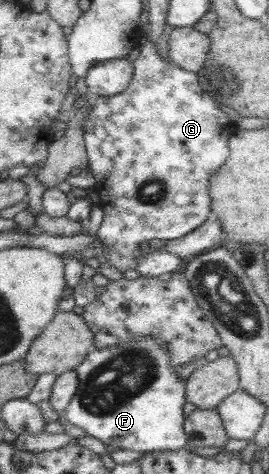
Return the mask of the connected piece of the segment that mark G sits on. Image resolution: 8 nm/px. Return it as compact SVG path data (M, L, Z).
M143 34L142 41L140 42L140 54L134 61L134 80L125 92L111 97L95 96L92 95L93 106L91 113L88 114L87 121L84 125L84 143L89 157L90 171L96 179L93 185L94 191L100 197L100 205L104 212L103 221L97 231L97 236L107 247L107 262L117 269L121 274L129 269L137 270L139 261L143 257L143 251L146 249L148 241L153 239L173 240L179 239L199 227L199 224L204 223L209 217L210 203L209 195L207 195L207 187L209 187L209 177L217 171L217 167L221 167L229 155L227 149L227 137L235 133L235 125L229 121L229 117L219 107L219 102L214 97L201 97L205 95L203 89L199 86L199 77L196 73L183 70L181 67L176 66L171 60L167 61L165 57L161 57L157 45L152 43L149 34Z

